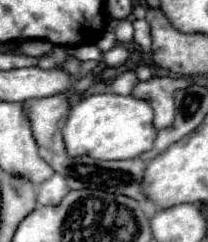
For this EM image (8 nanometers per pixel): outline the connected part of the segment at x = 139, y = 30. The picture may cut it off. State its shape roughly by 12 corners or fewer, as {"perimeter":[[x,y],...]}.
{"perimeter":[[145,19],[133,21],[134,42],[149,55],[150,26]]}

